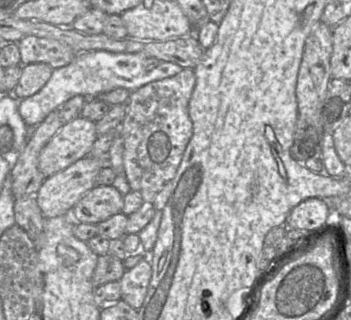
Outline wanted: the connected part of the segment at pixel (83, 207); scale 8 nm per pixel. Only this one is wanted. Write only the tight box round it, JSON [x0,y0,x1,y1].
[72,185,123,224]

